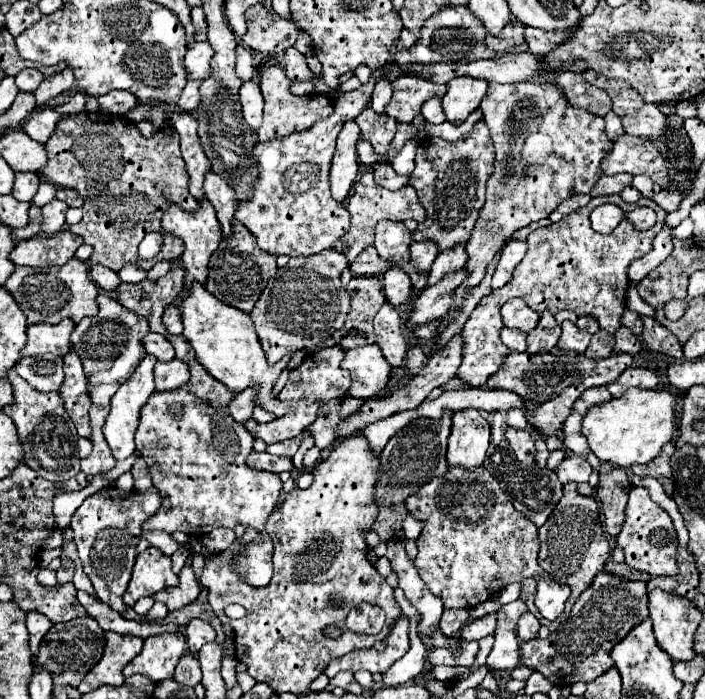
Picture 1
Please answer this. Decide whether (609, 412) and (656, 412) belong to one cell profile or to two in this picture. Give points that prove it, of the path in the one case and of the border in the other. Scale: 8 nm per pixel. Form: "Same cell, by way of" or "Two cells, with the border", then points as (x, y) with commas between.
Same cell, by way of (640, 421)

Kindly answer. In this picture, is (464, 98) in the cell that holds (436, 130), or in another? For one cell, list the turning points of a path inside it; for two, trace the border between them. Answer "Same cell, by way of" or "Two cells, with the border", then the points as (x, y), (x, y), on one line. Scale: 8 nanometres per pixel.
Two cells, with the border (447, 120), (451, 124), (461, 125), (473, 113), (473, 110), (480, 108)

